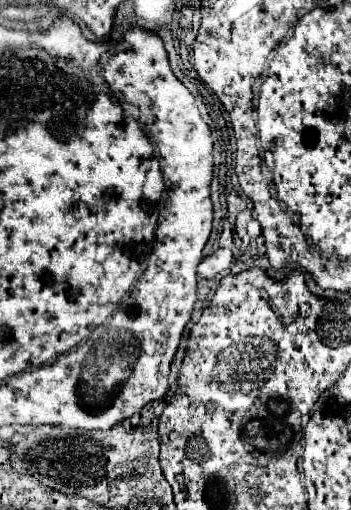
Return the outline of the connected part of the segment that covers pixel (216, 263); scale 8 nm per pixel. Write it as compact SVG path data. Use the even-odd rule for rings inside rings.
M218 248L210 256L206 256L200 266L198 266L198 276L200 278L214 278L222 272L226 272L234 262L234 254L230 248Z

